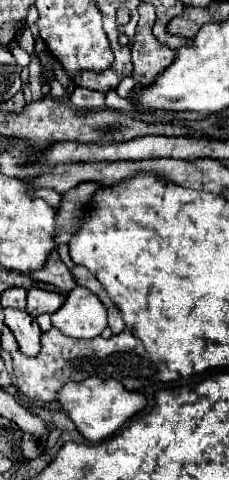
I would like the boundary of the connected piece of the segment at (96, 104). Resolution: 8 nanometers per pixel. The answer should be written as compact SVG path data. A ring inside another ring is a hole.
M74 88L74 94L70 96L72 104L78 110L100 110L104 108L104 94L88 88Z

